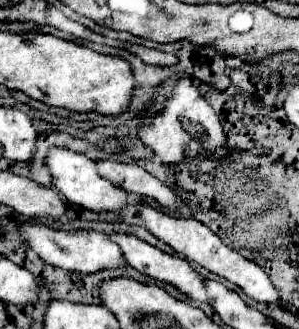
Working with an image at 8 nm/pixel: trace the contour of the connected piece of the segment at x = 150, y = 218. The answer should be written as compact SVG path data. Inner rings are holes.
M141 205L137 213L143 217L147 229L149 229L155 237L159 237L161 241L165 241L169 247L173 247L175 253L183 255L187 261L193 261L193 263L205 267L207 271L211 271L211 273L215 273L215 275L219 275L219 277L225 277L227 281L231 281L231 283L235 283L237 287L241 287L245 295L249 295L251 299L255 299L255 301L259 301L259 303L267 303L267 305L269 305L269 303L277 303L277 301L279 301L279 291L277 291L277 287L271 283L269 275L267 275L257 263L253 263L253 261L241 257L237 251L229 249L229 247L227 247L209 227L205 227L203 223L199 223L199 221L195 221L195 219L171 217L171 215L165 215L163 211L159 211L159 209L155 209L155 207L149 207L149 205Z

